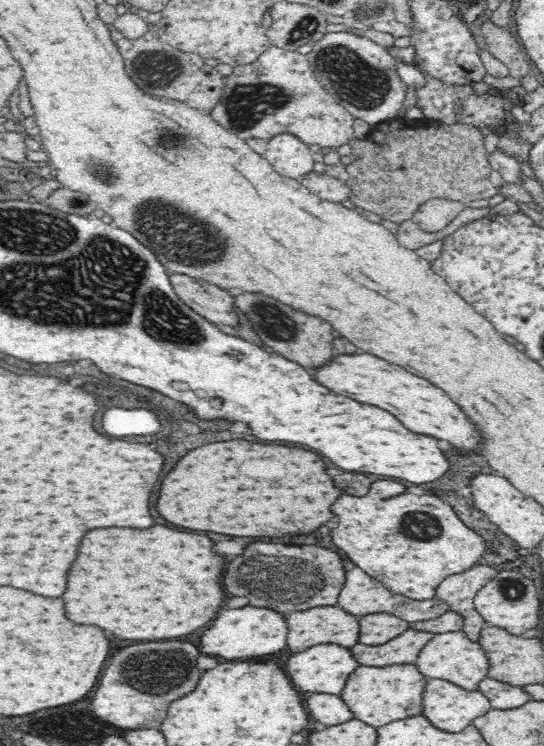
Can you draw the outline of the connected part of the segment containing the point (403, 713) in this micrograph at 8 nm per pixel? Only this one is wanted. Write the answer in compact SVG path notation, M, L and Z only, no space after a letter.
M415 663L394 664L390 668L366 668L360 666L346 682L342 692L344 702L354 712L354 719L362 720L376 729L393 723L395 720L404 720L410 716L420 716L422 700L428 678L418 672Z

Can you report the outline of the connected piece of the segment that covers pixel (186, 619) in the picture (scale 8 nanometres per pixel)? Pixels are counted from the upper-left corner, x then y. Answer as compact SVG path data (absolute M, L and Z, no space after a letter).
M152 526L146 530L136 530L136 528L102 528L102 530L90 530L78 548L78 558L70 568L68 574L68 588L66 594L62 596L66 602L66 616L76 622L76 624L94 624L100 626L104 630L110 630L114 636L118 636L120 640L172 640L178 636L188 636L192 632L196 632L198 628L210 624L216 616L218 610L224 608L224 590L222 590L222 574L224 574L224 558L218 556L214 550L214 542L208 536L200 536L200 534L190 534L190 532L178 532L166 526Z

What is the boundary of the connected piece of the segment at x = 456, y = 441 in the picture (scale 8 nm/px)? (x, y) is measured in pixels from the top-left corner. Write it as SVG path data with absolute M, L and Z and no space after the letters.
M372 354L336 356L322 368L314 370L314 380L318 380L322 386L326 386L336 394L350 396L352 400L364 404L374 404L378 408L386 408L408 430L448 440L458 448L458 452L470 454L478 450L478 440L480 440L478 430L468 422L468 416L460 412L460 408L450 400L450 396L446 396L440 388L434 388L434 384L430 384L428 380L422 380L378 356Z

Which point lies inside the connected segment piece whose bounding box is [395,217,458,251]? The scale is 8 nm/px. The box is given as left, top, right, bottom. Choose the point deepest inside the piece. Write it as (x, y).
(409, 235)

